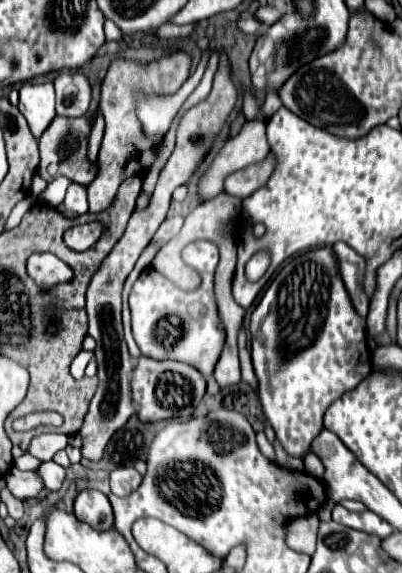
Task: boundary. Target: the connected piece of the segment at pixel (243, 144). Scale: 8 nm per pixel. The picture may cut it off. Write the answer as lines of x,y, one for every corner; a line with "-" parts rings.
245,122
235,138
229,138
219,150
219,170
241,170
253,162
263,160
269,154
265,138
265,122

